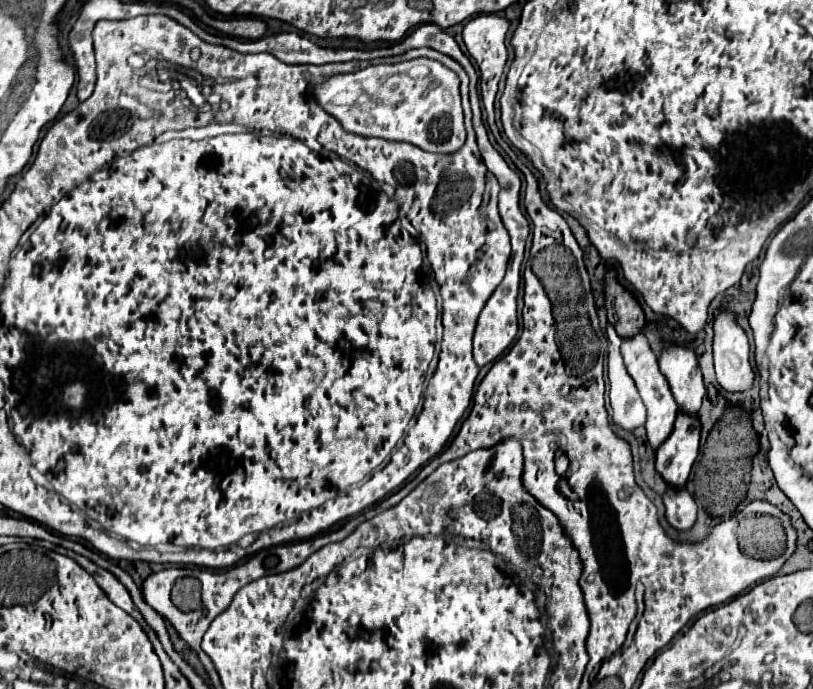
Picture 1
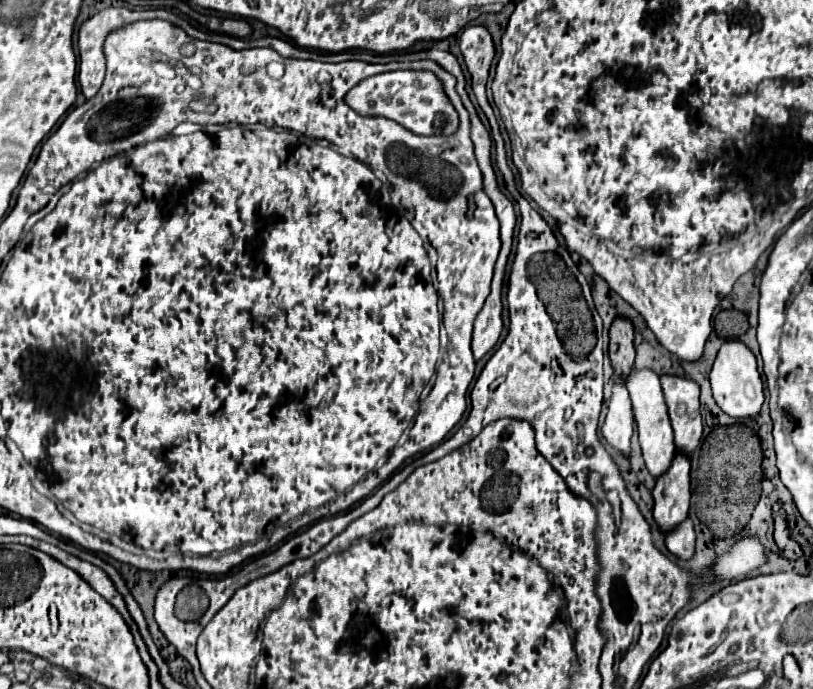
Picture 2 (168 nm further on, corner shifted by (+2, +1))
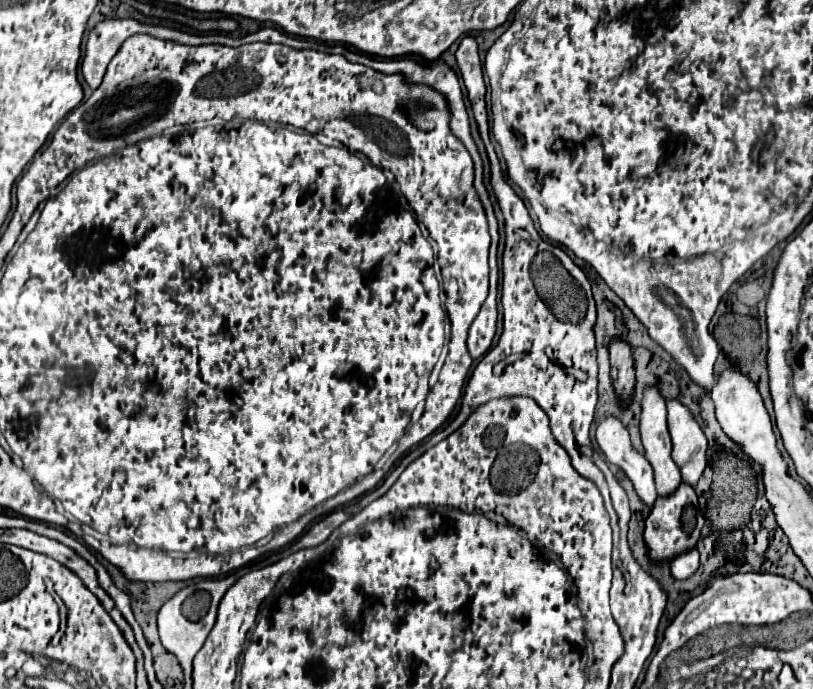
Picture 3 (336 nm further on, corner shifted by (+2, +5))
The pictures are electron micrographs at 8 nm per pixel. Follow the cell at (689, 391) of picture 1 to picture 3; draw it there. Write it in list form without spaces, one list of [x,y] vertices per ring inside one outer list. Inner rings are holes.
[[[672,400],[668,402],[668,430],[670,430],[670,436],[672,436],[672,458],[674,462],[678,464],[680,472],[682,472],[682,480],[690,486],[696,486],[706,464],[708,464],[708,440],[702,432],[702,428],[696,424],[696,420],[692,418],[692,414],[688,412],[686,406],[682,406],[678,400]]]

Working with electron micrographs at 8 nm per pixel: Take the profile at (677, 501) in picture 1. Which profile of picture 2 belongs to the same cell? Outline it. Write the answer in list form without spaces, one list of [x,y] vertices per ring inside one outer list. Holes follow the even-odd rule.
[[[686,518],[684,522],[680,522],[676,528],[672,528],[670,532],[666,532],[666,548],[676,554],[678,558],[692,558],[694,554],[694,522],[690,518]]]

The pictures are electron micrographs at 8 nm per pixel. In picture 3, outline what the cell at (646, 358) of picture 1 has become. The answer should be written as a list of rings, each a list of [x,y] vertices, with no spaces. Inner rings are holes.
[[[650,386],[646,388],[642,400],[642,418],[640,418],[640,434],[644,444],[644,456],[654,468],[654,480],[658,496],[670,496],[682,484],[680,470],[672,460],[672,442],[666,426],[666,402],[660,392]]]

